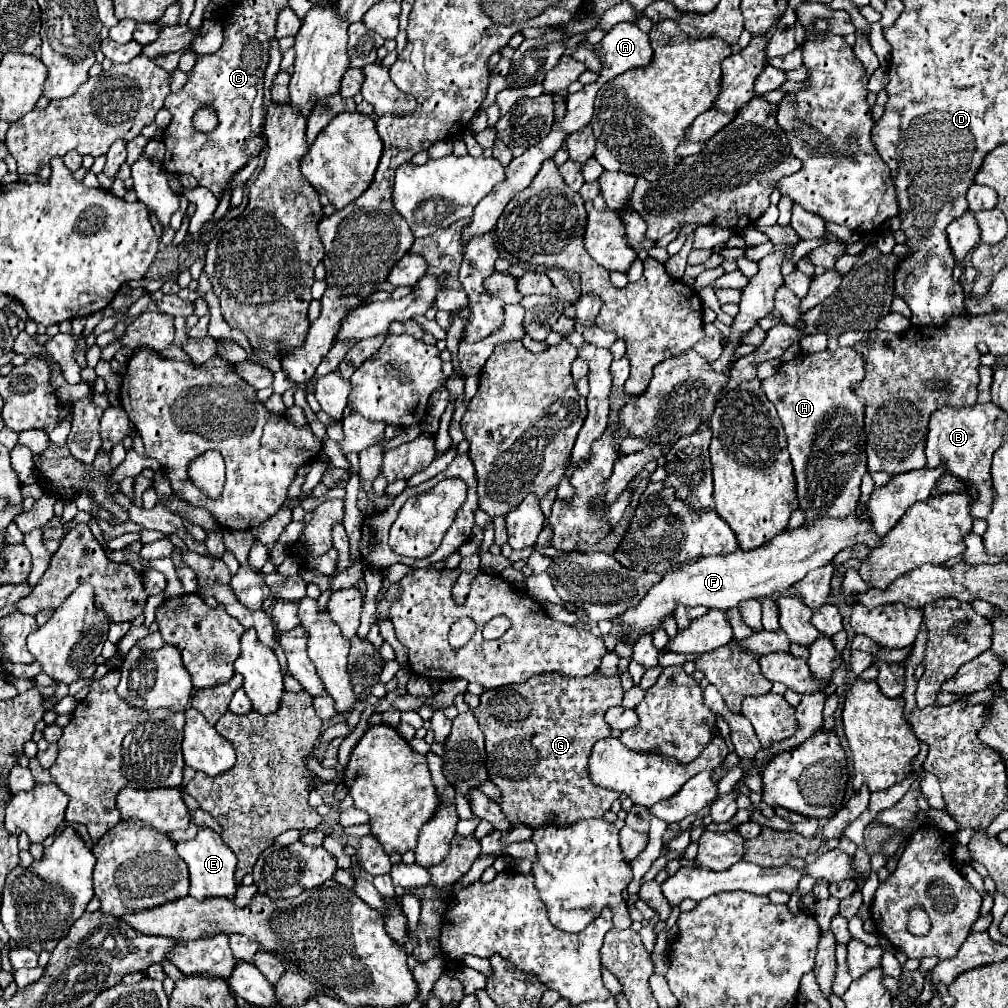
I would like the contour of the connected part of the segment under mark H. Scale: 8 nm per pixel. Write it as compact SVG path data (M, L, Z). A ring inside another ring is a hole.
M837 348L835 352L823 350L815 354L799 354L793 360L781 364L777 374L761 382L765 396L777 408L787 434L787 450L791 454L799 508L807 512L805 520L819 516L847 516L855 510L861 498L861 478L867 472L865 458L865 402L853 392L853 386L865 378L863 356L855 348Z

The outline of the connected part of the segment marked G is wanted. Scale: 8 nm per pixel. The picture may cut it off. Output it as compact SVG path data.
M545 672L545 674L531 676L527 682L507 684L507 686L501 686L501 688L485 690L481 694L481 704L475 708L475 718L477 718L479 728L485 734L485 750L487 750L485 768L487 768L489 780L501 792L501 798L497 800L497 804L499 804L501 812L507 816L509 822L521 822L521 824L529 824L531 828L535 828L535 826L543 826L547 820L553 820L559 826L567 826L567 824L573 824L573 822L583 820L583 818L603 818L603 814L607 810L611 810L611 804L613 804L615 798L619 798L619 792L599 788L599 786L595 786L591 782L591 778L589 778L589 756L591 756L591 750L593 750L595 742L611 736L611 726L605 722L605 712L609 708L613 708L613 706L621 706L623 694L625 694L625 690L621 688L621 680L617 676L603 676L599 672L595 672L591 676L585 676L585 678L567 678L567 676L559 674L559 672Z

